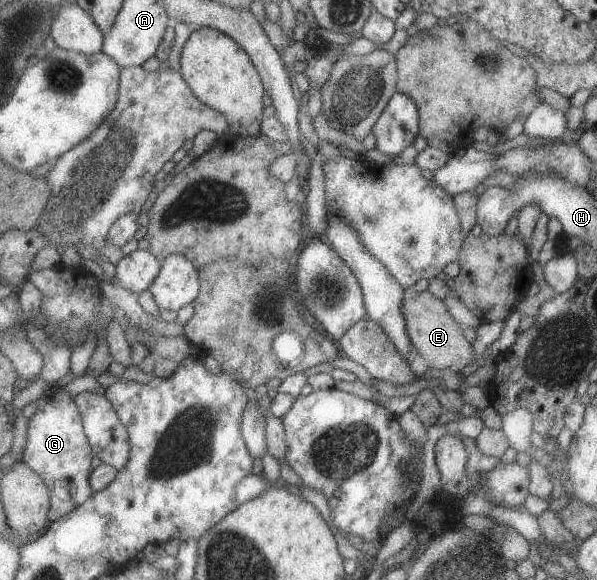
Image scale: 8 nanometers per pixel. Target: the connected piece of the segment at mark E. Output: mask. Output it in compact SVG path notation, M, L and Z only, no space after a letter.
M427 290L421 291L411 298L405 298L403 309L412 346L427 361L428 367L436 370L448 368L460 374L462 368L474 360L473 345L462 335L463 326L452 319L442 299Z

